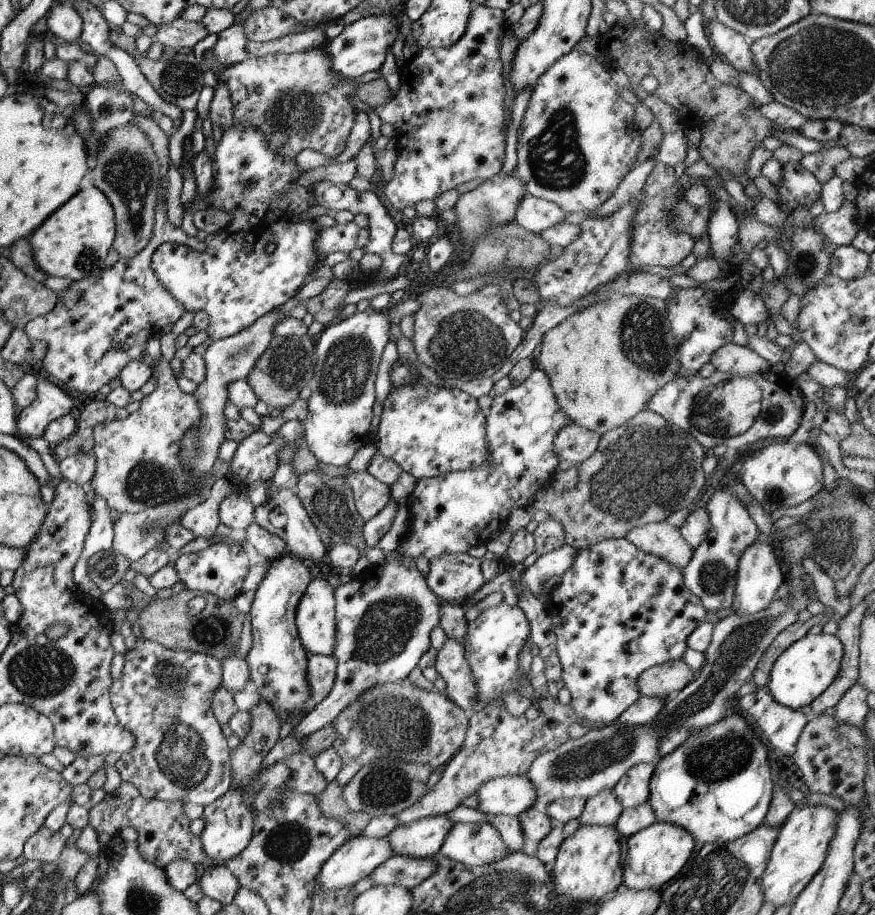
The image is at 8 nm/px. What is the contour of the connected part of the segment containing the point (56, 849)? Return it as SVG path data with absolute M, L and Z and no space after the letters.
M43 825L29 840L25 840L22 854L29 865L55 864L67 841L59 832L50 832Z

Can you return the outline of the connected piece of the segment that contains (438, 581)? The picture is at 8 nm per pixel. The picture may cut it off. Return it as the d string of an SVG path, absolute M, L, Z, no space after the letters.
M459 553L437 556L428 563L425 584L434 596L446 602L463 603L484 585L479 558Z

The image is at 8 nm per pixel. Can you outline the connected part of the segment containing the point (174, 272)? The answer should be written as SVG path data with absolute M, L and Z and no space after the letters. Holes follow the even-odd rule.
M234 117L231 126L223 128L222 132L215 136L214 144L213 162L217 170L211 182L211 192L203 198L194 196L193 201L183 204L182 208L184 212L191 214L214 208L230 215L230 221L217 233L206 236L205 250L201 252L183 245L164 243L157 246L151 256L151 269L161 288L165 288L165 292L173 296L177 304L181 304L184 312L195 314L203 311L207 315L205 332L207 338L212 341L241 332L241 328L249 326L265 312L277 308L293 297L305 276L315 271L320 263L313 244L317 240L317 232L323 230L313 218L304 218L296 223L291 221L292 217L297 215L299 220L300 213L315 206L311 186L297 186L297 178L303 171L296 169L295 158L285 158L275 152L269 142L265 142L259 128L255 128L253 124L238 124ZM269 244L273 244L275 248L271 254L266 254L265 247Z

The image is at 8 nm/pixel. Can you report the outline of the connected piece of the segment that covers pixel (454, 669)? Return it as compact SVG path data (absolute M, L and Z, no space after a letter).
M447 636L445 642L437 650L433 667L445 682L446 688L443 692L445 698L449 698L467 715L474 712L478 708L477 686L465 662L462 645Z

